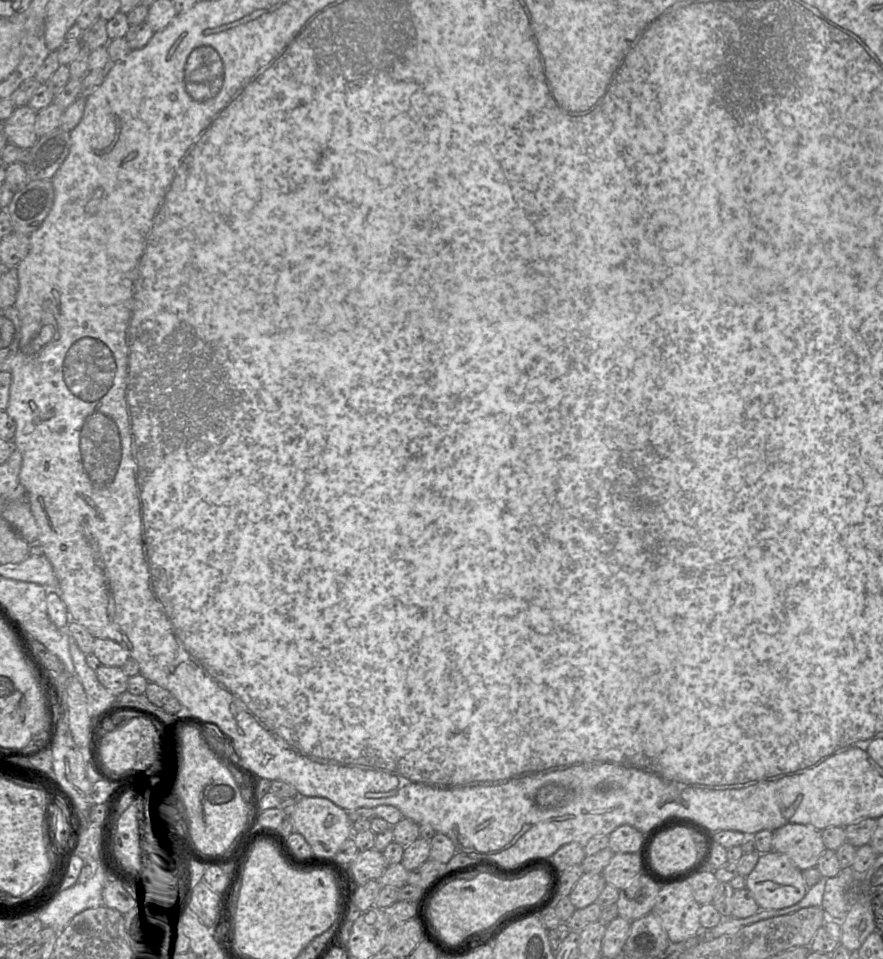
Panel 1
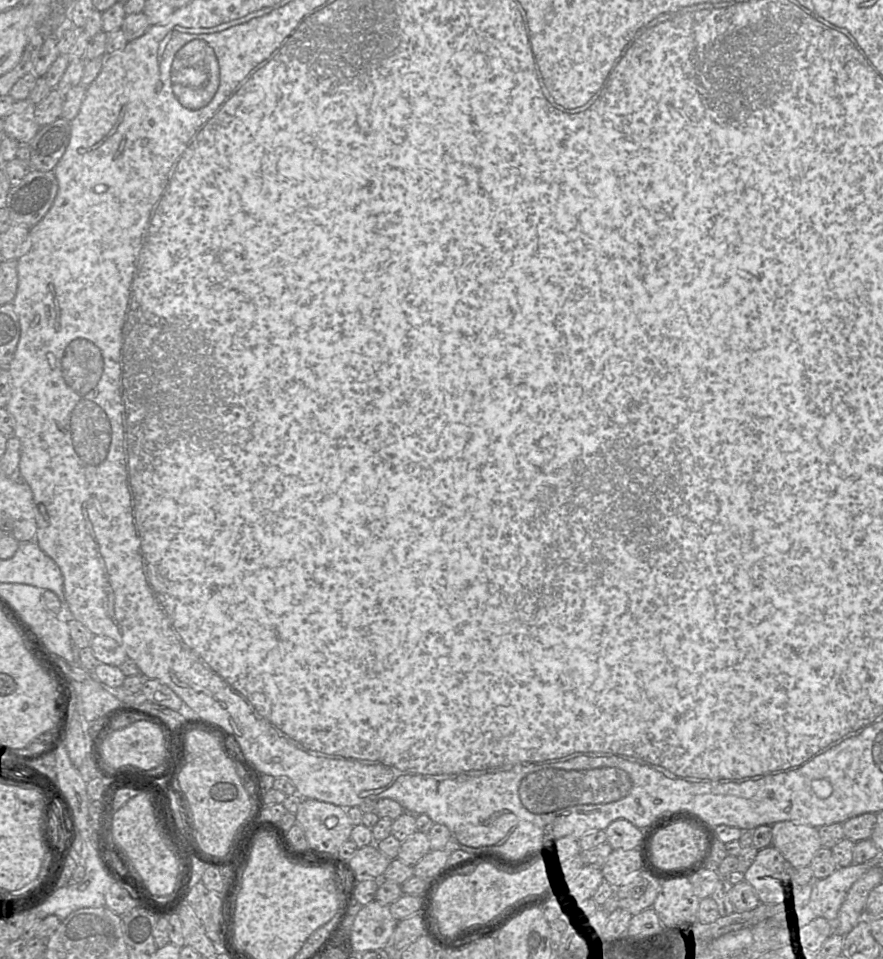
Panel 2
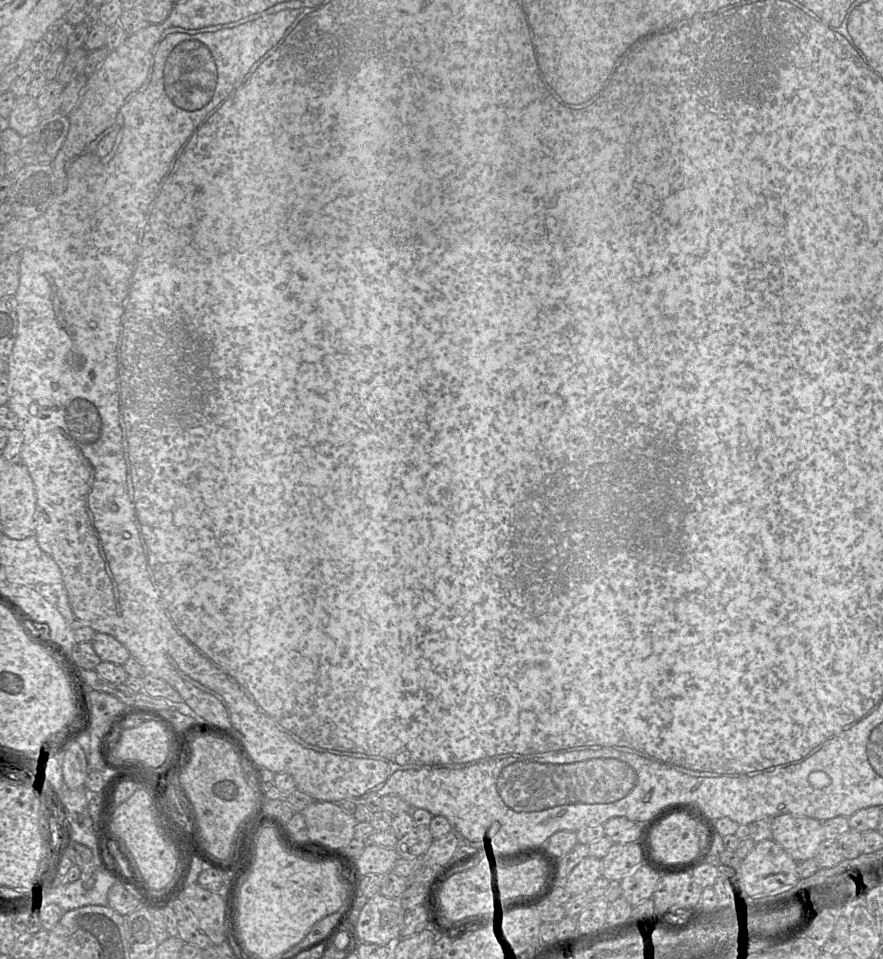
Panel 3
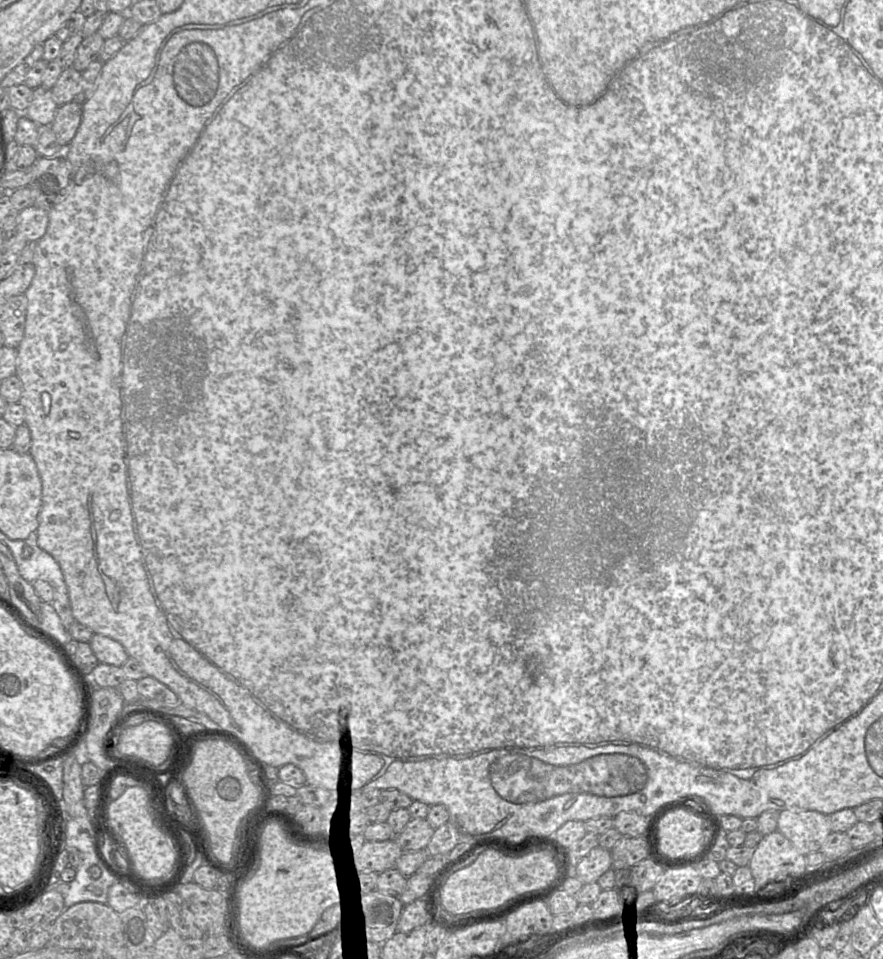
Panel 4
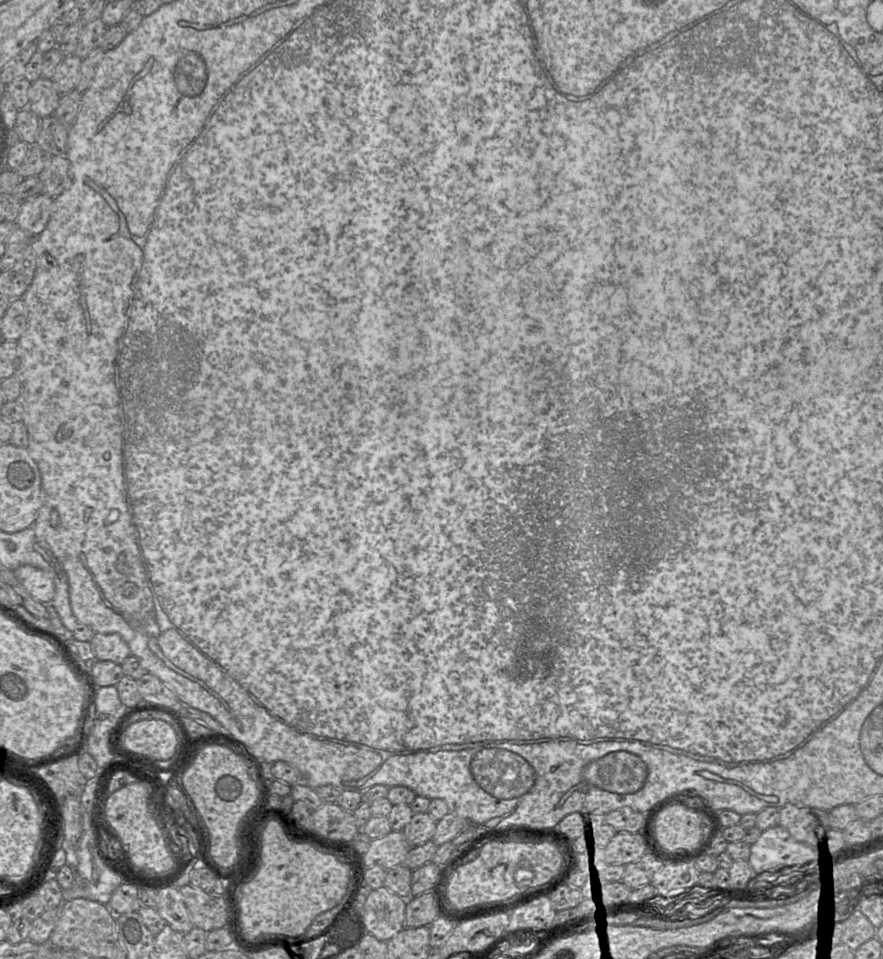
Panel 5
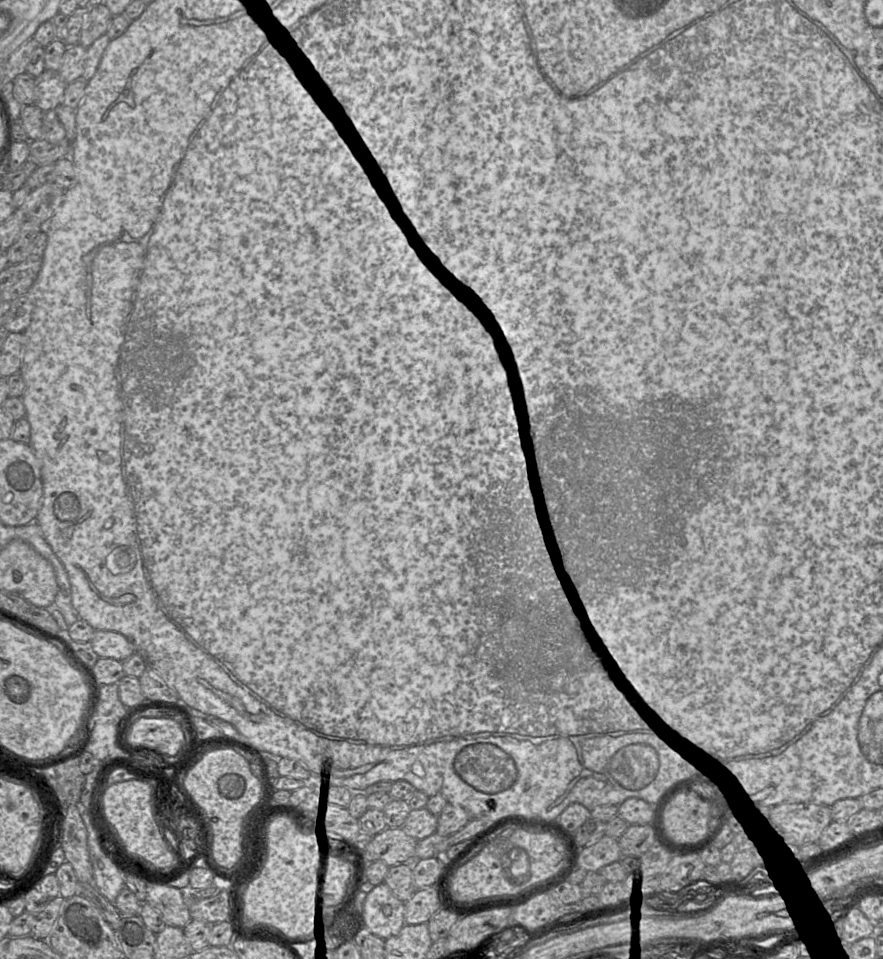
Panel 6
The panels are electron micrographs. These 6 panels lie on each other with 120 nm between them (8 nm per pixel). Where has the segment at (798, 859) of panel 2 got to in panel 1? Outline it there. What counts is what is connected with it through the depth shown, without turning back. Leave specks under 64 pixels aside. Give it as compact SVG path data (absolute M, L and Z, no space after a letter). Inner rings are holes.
M786 824L773 831L772 850L792 861L800 870L816 867L825 850L821 831L803 824Z

